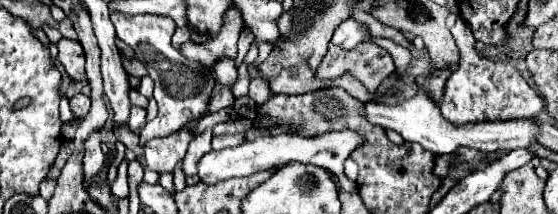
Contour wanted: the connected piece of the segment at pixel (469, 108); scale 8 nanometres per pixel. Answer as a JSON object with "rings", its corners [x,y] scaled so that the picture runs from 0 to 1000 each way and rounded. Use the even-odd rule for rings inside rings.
{"rings":[[[821,75],[810,121],[810,168],[828,243],[821,318],[806,346],[796,402],[792,467],[785,477],[789,523],[810,579],[871,570],[871,561],[914,561],[914,551],[957,551],[971,514],[971,458],[957,411],[932,355],[932,336],[900,280],[875,280],[849,234],[849,168],[842,121]]]}

